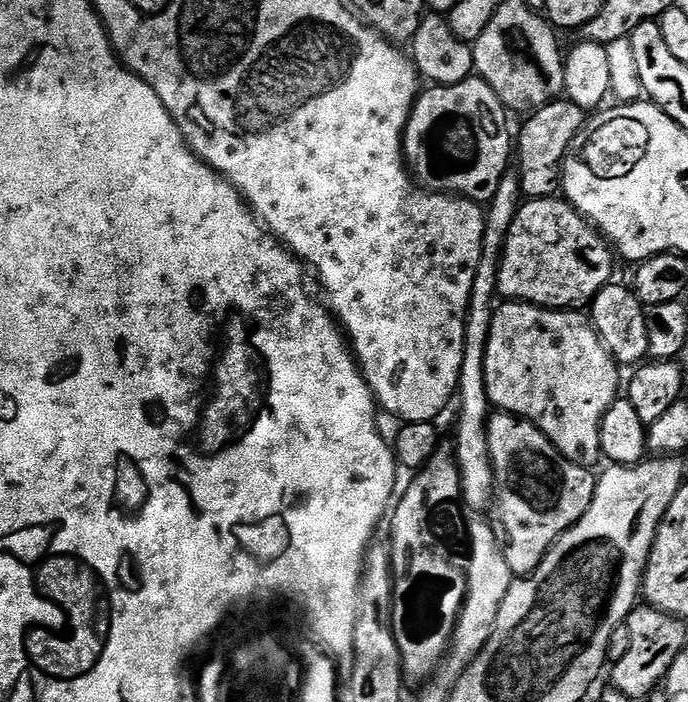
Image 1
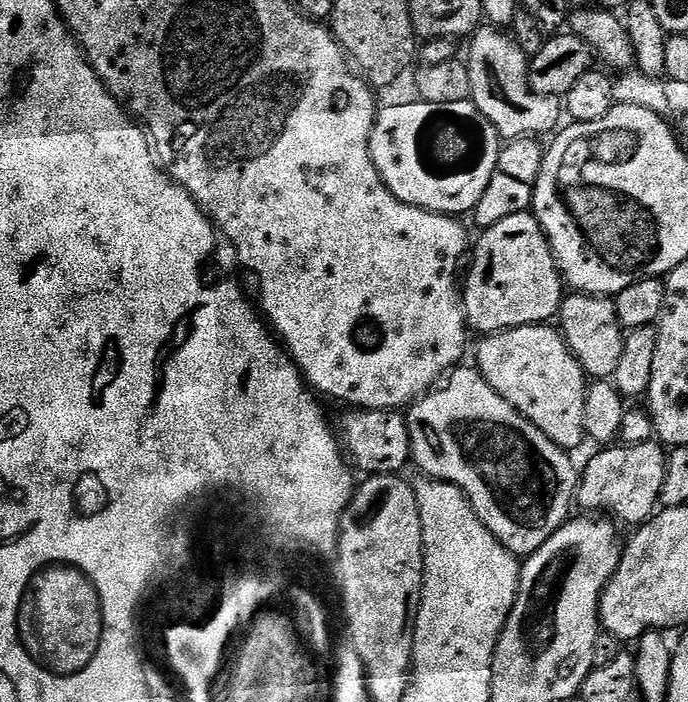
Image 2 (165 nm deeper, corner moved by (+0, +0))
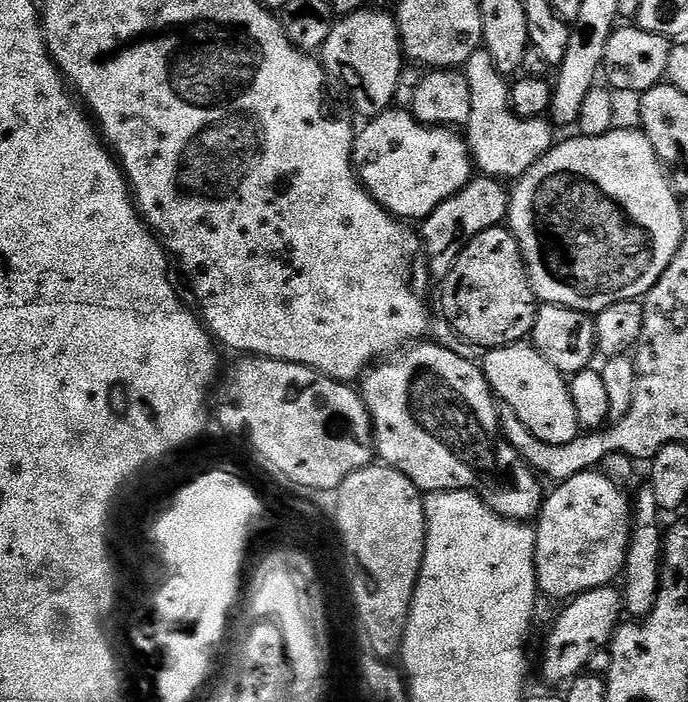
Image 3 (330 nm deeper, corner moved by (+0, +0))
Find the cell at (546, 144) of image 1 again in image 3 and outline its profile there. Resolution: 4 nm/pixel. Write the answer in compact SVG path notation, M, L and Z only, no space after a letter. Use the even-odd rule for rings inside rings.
M477 175L458 194L454 194L442 206L438 206L422 221L422 252L428 255L428 268L437 278L448 275L452 264L460 256L460 251L479 232L499 228L508 219L510 192L501 181L491 176Z

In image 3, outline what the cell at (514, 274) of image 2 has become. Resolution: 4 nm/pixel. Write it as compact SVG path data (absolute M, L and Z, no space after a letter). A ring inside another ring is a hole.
M507 227L491 228L479 232L473 240L464 245L460 256L453 262L448 275L443 277L440 288L440 308L443 319L454 326L462 338L477 344L482 349L505 348L507 344L521 343L531 333L536 317L538 301L528 281L528 272L524 269L524 259L515 234Z

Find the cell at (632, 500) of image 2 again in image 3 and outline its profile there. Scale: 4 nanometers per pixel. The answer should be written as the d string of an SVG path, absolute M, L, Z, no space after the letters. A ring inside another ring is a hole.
M598 470L574 474L574 478L559 481L552 493L543 497L540 514L535 517L536 583L539 591L552 600L567 602L595 588L607 588L612 579L624 570L628 542L632 537L634 508L625 489L606 478Z

